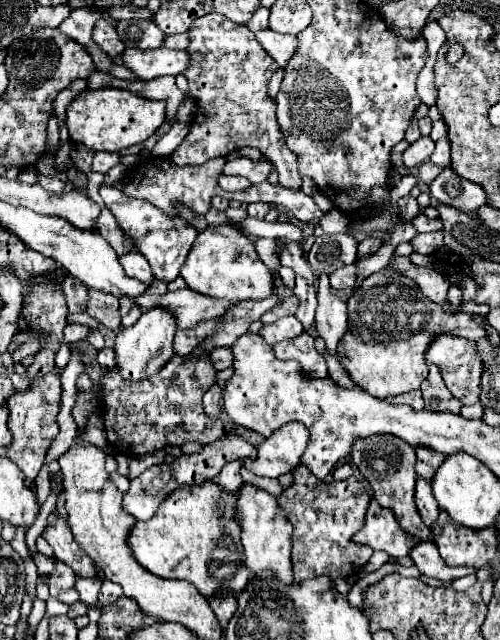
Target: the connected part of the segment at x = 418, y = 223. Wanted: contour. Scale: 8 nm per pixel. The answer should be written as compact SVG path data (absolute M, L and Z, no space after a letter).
M418 214L412 222L414 222L414 226L416 226L418 232L438 232L438 230L442 230L442 220L440 218L430 220L424 214Z

